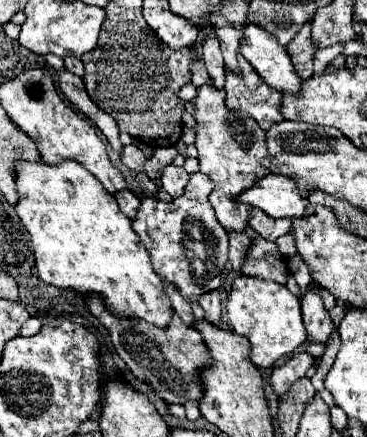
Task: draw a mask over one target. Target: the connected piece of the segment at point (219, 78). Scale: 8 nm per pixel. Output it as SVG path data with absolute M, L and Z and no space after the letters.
M209 35L203 43L203 61L209 71L209 77L213 79L213 85L223 89L225 87L225 63L223 63L219 41L213 35Z

